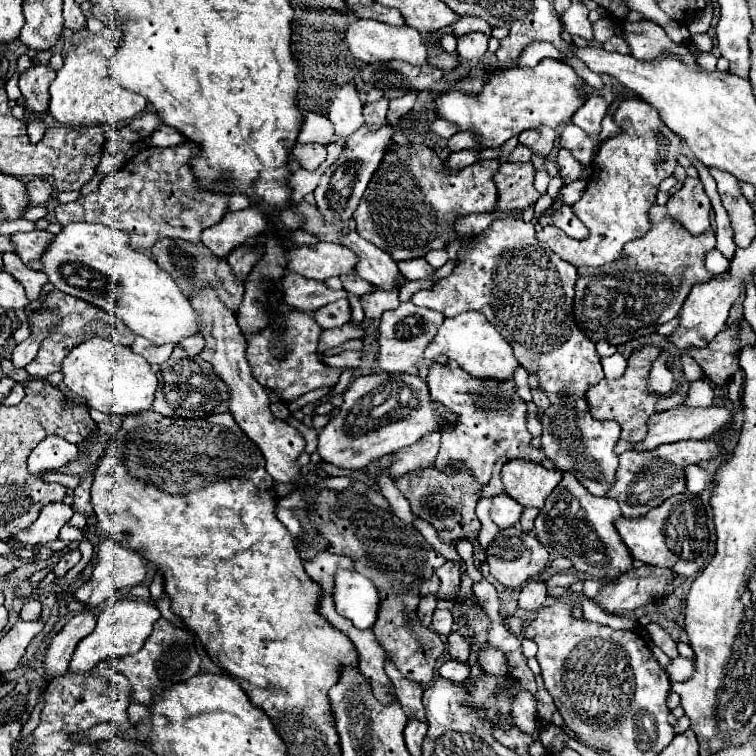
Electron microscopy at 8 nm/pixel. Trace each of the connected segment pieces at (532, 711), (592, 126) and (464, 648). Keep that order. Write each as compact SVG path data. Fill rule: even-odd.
M514 684L514 690L518 692L512 700L512 720L516 722L516 726L522 726L522 732L526 734L542 730L542 722L538 720L536 712L536 698L532 694L526 694L526 690L522 690L518 684Z
M592 92L588 96L586 104L574 114L572 122L576 126L580 126L588 136L596 136L596 134L600 134L600 122L606 116L606 110L608 110L608 106L606 106L602 94Z
M460 632L448 634L448 654L450 654L452 660L458 660L458 662L466 662L468 660L470 642L466 640L464 634L460 634Z

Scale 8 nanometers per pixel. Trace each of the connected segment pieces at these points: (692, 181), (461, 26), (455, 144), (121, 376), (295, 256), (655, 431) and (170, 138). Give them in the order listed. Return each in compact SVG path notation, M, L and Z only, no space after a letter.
M686 176L682 190L672 194L668 202L668 212L672 214L672 218L682 222L686 230L690 230L690 234L694 236L710 228L710 220L708 220L710 210L712 204L702 188L702 182L692 176Z
M464 16L460 18L454 26L452 26L454 34L456 36L464 36L464 34L470 34L470 32L482 32L486 34L488 38L492 38L492 26L490 22L482 20L482 18L472 18L472 16Z
M459 131L448 140L450 152L458 150L482 150L482 146L474 140L474 135L470 131Z
M98 336L82 342L64 358L62 374L68 390L84 398L90 408L118 418L150 410L158 386L156 374L142 356L134 354L128 346L120 346Z
M318 242L314 246L296 246L288 250L288 268L314 280L354 274L356 262L358 256L342 244Z
M676 406L672 410L652 414L650 420L646 422L648 434L642 442L638 442L636 450L654 450L660 444L672 444L672 442L682 442L682 440L708 440L728 428L730 422L730 412L724 406L706 406L706 408L686 408L686 406Z
M160 124L154 130L154 134L148 138L148 144L152 144L152 146L176 146L182 142L184 142L184 136L166 124Z

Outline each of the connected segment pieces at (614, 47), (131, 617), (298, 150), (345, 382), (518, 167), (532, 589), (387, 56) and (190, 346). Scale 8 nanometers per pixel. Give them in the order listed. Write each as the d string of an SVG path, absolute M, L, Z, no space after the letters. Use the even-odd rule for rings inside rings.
M612 36L612 38L604 44L604 50L608 50L608 52L618 52L618 54L630 54L630 46L628 46L628 42L626 42L622 36Z
M116 600L106 604L102 614L98 616L96 628L92 634L82 638L74 650L74 656L70 660L72 672L86 672L96 662L108 660L108 658L122 658L128 654L136 654L148 636L152 634L152 624L160 618L158 608L152 602L136 602L136 600Z
M296 144L292 150L292 156L296 156L300 160L304 170L312 172L326 160L328 152L320 144Z
M347 369L344 372L342 372L337 384L331 388L329 394L331 396L335 396L337 394L343 393L344 390L349 386L350 383L349 379L352 377L353 372L354 370L352 369Z
M500 162L494 174L498 202L494 212L520 212L538 202L540 192L534 188L536 168L532 162Z
M528 582L518 598L518 608L522 610L540 610L546 600L546 586L542 582Z
M356 20L354 24L348 26L346 32L346 44L352 52L354 58L364 60L366 64L376 64L376 62L390 62L390 60L404 60L414 66L426 64L426 48L422 46L422 36L416 30L410 30L408 26L388 26L378 20Z
M196 334L194 338L182 340L182 348L188 352L188 356L200 354L200 352L204 350L204 346L206 346L206 342L204 342L204 336L202 336L202 334Z

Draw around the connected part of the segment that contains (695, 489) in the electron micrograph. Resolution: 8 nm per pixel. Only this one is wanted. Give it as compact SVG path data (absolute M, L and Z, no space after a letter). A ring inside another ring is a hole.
M696 464L686 466L686 490L690 494L700 494L708 486L712 486L712 476L704 468Z

